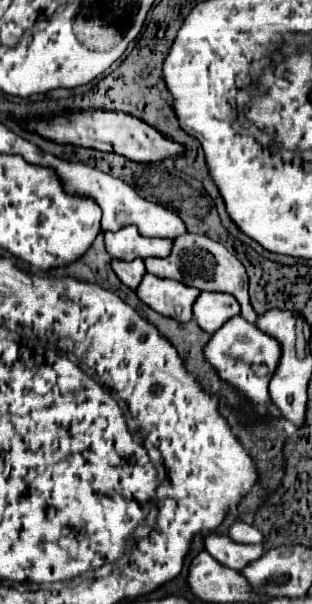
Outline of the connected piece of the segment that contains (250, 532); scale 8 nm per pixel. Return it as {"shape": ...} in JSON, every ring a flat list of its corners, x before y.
{"shape":[[234,522,230,526,228,534,232,540,238,540,238,542,262,542,264,540,264,536,254,526,250,526,246,522]]}

